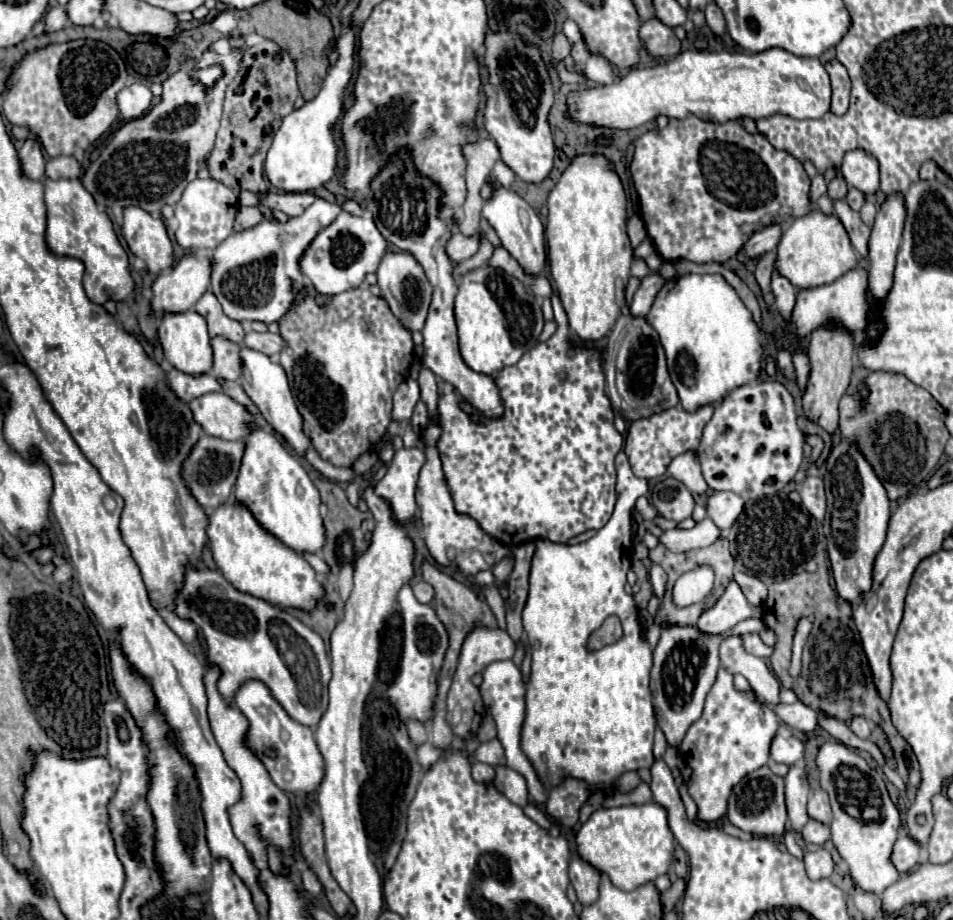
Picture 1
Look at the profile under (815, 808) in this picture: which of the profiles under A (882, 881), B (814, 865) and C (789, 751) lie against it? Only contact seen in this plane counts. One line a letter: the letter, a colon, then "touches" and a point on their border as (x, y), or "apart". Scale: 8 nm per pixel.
A: touches (829, 802)
B: apart
C: apart

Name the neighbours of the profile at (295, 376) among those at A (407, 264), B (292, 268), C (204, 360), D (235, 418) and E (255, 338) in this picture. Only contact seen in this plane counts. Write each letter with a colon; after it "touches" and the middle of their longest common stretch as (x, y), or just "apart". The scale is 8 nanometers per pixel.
A: touches (395, 315)
B: touches (284, 316)
C: apart
D: apart
E: touches (283, 340)

